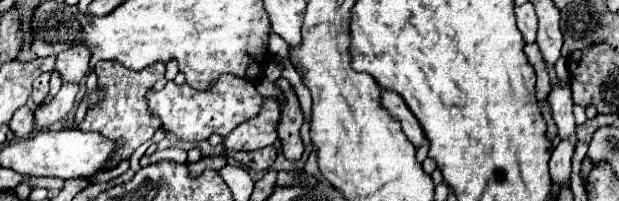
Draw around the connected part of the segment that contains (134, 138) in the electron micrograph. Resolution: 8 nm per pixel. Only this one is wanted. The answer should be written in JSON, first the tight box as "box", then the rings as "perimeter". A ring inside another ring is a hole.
{"box":[79,61,165,167],"perimeter":[[[99,61],[93,71],[97,73],[99,83],[107,87],[107,95],[101,105],[95,105],[91,111],[87,111],[79,129],[99,131],[105,137],[119,143],[119,149],[113,155],[113,161],[109,161],[109,167],[115,167],[119,161],[129,159],[131,153],[139,145],[149,141],[153,133],[161,127],[161,121],[157,121],[157,117],[153,117],[145,105],[145,93],[155,85],[155,81],[159,81],[165,75],[165,65],[153,63],[143,71],[131,71],[131,69],[125,69],[125,65],[121,65],[119,61]]]}

